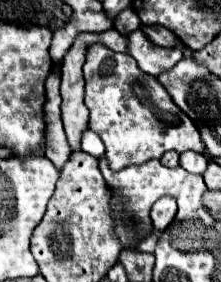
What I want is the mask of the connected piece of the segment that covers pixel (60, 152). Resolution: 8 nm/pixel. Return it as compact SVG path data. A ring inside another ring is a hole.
M52 71L46 79L46 157L56 165L62 167L68 159L72 149L68 147L66 133L62 129L60 119L60 73Z

